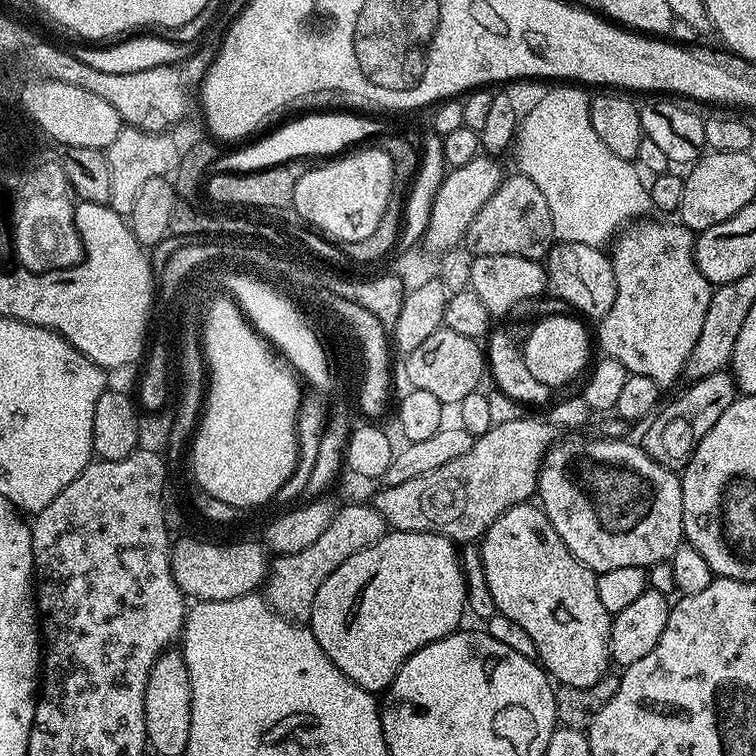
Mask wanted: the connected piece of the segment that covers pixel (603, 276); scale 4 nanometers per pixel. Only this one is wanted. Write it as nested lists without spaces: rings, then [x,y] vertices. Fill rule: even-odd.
[[[582,242],[553,243],[546,257],[546,271],[548,288],[556,291],[570,307],[577,308],[572,310],[581,317],[598,322],[608,313],[610,306],[614,306],[614,270],[609,253],[604,248],[582,246]]]

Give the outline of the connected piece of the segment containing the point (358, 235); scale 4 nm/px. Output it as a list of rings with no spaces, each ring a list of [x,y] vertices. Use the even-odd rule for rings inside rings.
[[[379,146],[363,148],[317,163],[320,164],[317,168],[316,165],[309,167],[308,172],[298,178],[298,186],[294,186],[291,192],[293,206],[301,221],[340,244],[369,238],[377,229],[378,222],[382,221],[387,200],[391,197],[394,166],[390,155]]]

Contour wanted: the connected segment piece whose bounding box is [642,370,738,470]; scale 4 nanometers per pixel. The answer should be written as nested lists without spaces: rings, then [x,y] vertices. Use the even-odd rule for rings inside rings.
[[[728,370],[706,374],[706,378],[687,386],[689,388],[677,400],[670,401],[668,405],[665,403],[646,424],[648,429],[642,439],[644,453],[664,468],[683,470],[690,462],[696,444],[710,434],[710,426],[714,426],[714,422],[718,422],[723,412],[738,399],[736,380]]]

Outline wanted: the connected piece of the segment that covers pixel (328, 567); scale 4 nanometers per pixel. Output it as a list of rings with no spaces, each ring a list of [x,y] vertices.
[[[371,503],[348,504],[337,507],[336,517],[318,534],[318,542],[311,546],[306,546],[306,550],[298,550],[298,554],[289,556],[276,556],[271,561],[266,583],[262,592],[266,597],[269,607],[284,619],[293,622],[308,622],[312,619],[314,610],[314,598],[318,598],[318,586],[346,562],[355,552],[360,552],[363,548],[374,546],[389,531],[389,526],[378,514],[378,510],[373,508]]]

